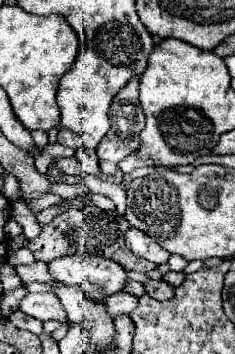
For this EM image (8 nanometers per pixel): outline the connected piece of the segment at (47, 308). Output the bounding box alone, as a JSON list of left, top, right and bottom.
[19,293,67,323]

